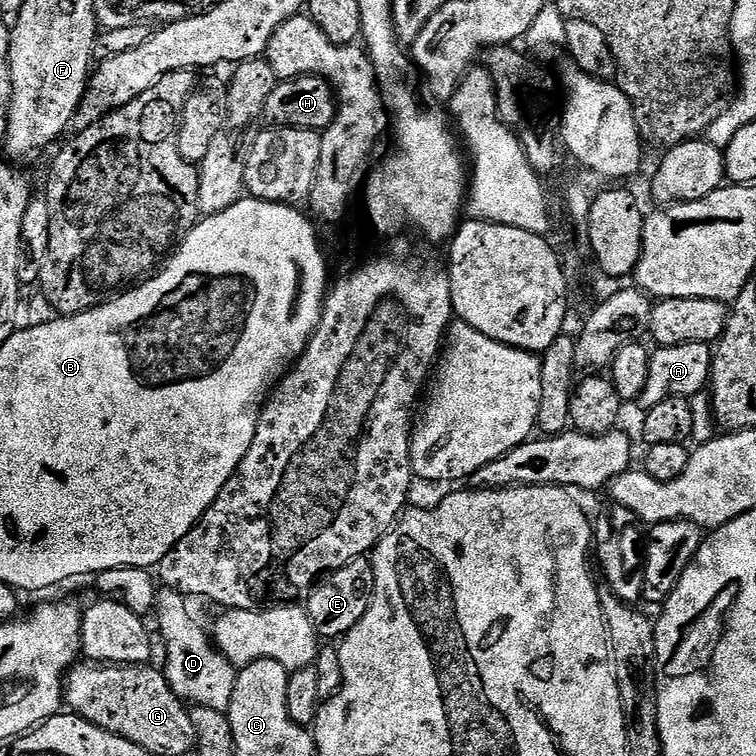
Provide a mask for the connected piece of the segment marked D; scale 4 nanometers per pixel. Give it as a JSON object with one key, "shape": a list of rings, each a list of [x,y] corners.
{"shape":[[[163,586],[157,589],[154,616],[160,619],[160,636],[168,643],[168,665],[163,665],[162,671],[168,677],[168,685],[173,692],[189,705],[226,710],[234,694],[237,674],[232,664],[243,666],[261,658],[271,658],[282,662],[284,668],[295,670],[310,668],[316,663],[316,653],[322,644],[312,619],[303,607],[230,608],[221,611],[216,620],[216,644],[220,653],[212,645],[211,638],[192,621],[184,604],[187,604],[186,597],[181,592]]]}

